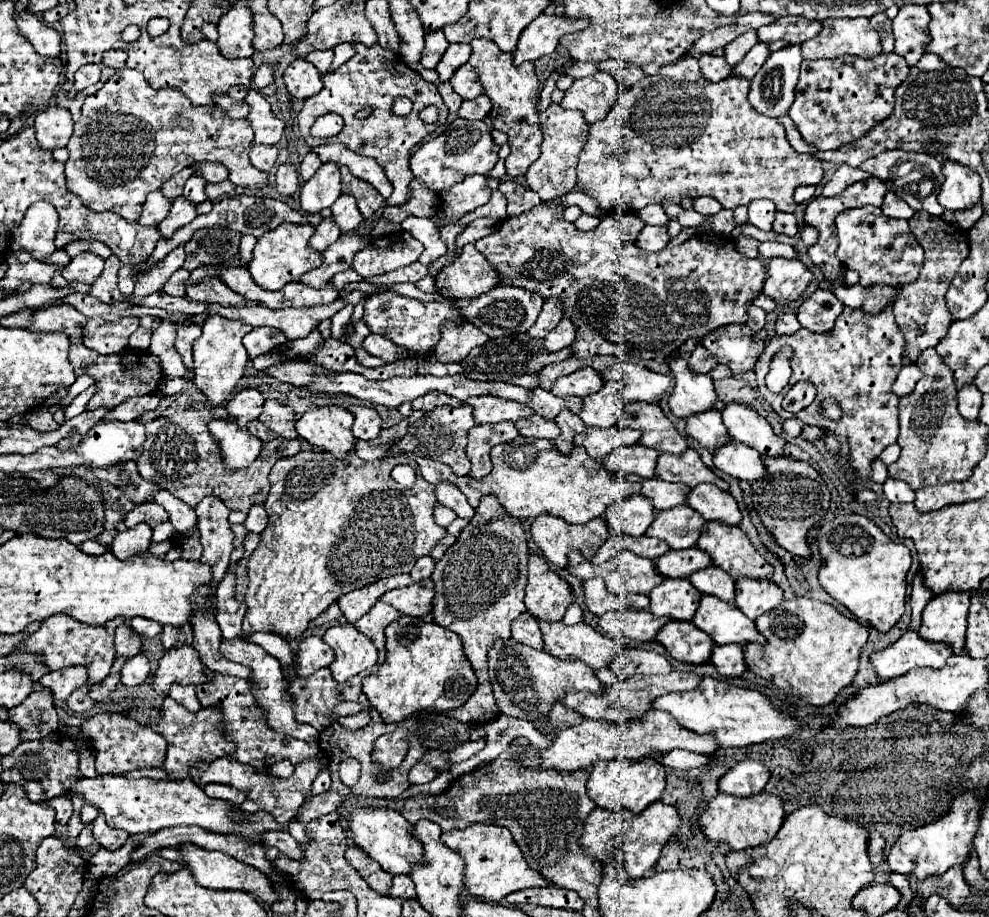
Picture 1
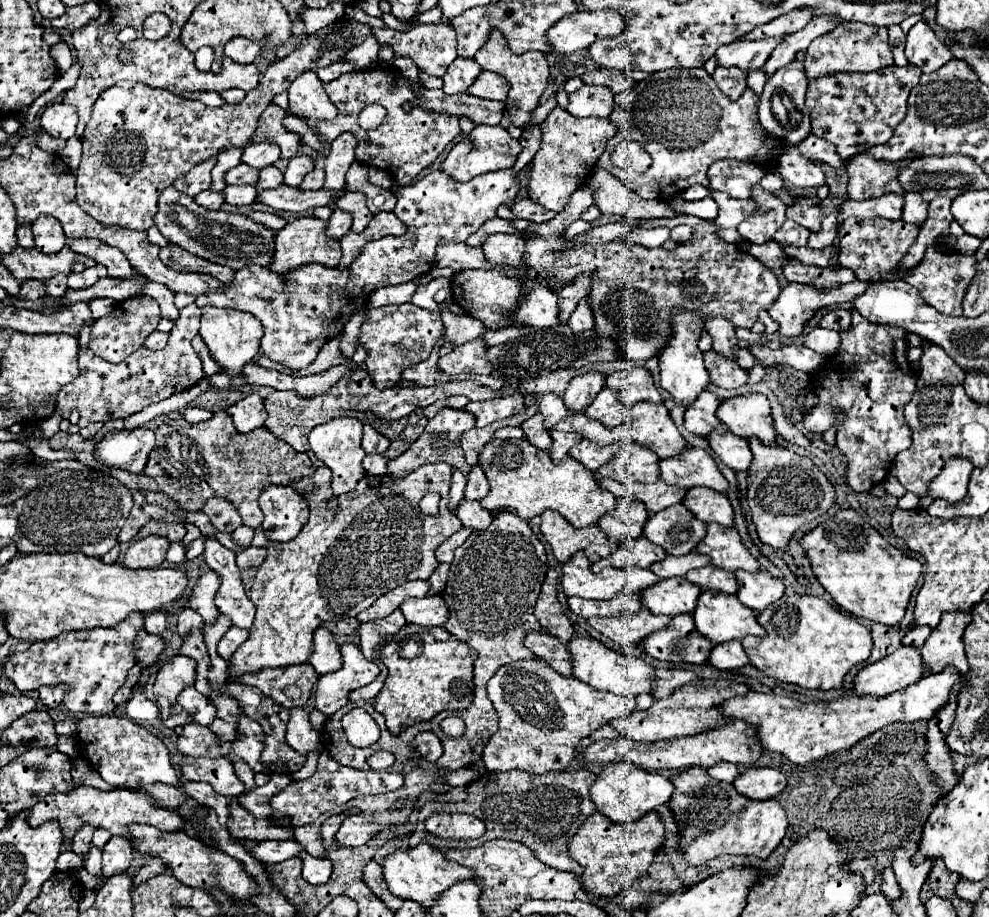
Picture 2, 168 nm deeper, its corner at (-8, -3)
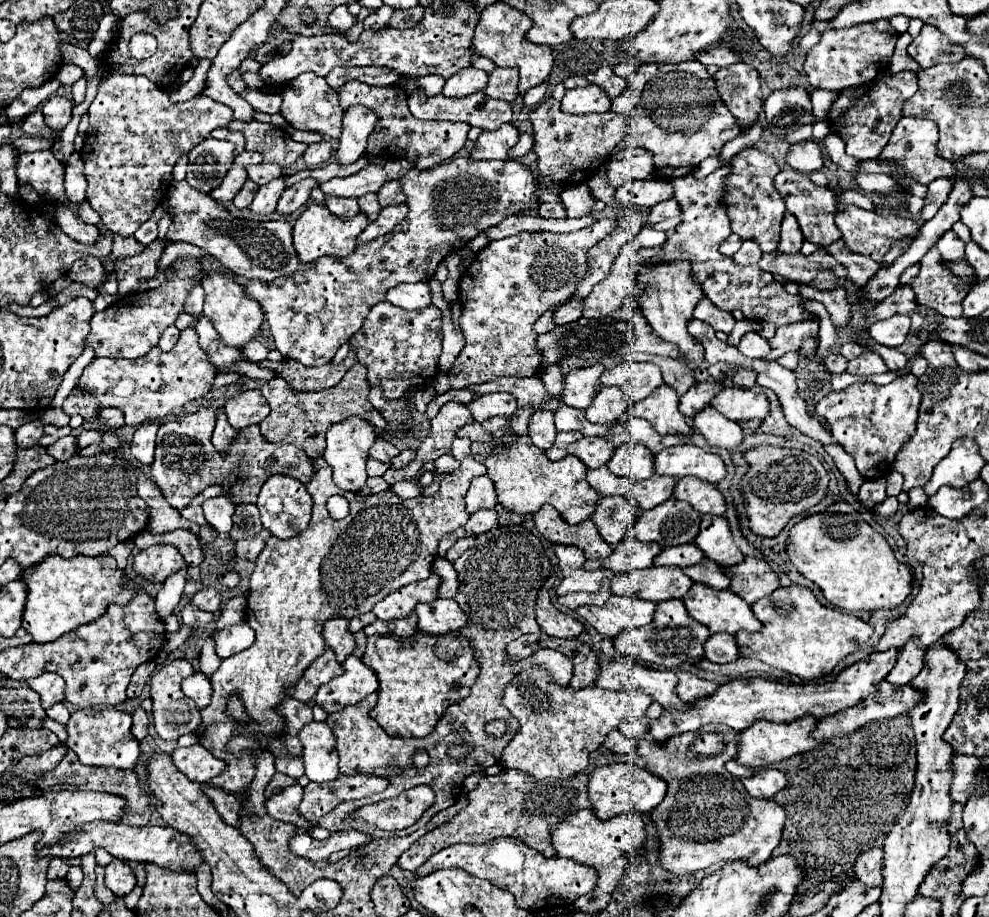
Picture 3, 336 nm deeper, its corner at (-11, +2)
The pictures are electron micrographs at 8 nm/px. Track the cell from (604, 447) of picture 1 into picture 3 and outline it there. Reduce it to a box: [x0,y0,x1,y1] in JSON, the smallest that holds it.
[568,437,614,469]

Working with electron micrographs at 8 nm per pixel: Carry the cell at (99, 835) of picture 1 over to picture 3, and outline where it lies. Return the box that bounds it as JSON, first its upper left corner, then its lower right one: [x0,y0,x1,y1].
[106,859,136,897]

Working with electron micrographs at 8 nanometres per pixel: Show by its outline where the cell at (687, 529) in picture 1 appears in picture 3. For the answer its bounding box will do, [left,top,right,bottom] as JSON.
[630,499,700,547]

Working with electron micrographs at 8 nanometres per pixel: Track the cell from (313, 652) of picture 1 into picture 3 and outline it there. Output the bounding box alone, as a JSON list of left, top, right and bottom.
[322,617,356,663]

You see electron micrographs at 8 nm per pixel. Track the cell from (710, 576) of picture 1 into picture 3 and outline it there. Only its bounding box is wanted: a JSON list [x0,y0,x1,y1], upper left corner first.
[684,557,728,589]

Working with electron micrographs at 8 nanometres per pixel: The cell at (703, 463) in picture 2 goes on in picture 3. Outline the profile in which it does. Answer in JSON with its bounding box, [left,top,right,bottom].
[654,443,726,483]

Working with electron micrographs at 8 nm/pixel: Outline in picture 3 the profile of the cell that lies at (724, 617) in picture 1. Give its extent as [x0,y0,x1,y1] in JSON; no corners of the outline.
[682,583,762,633]

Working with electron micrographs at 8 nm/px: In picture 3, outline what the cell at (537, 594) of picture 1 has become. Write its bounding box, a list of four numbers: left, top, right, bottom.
[536,579,584,639]

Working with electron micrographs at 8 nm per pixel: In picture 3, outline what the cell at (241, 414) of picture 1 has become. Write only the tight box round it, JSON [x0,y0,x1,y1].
[224,389,270,429]

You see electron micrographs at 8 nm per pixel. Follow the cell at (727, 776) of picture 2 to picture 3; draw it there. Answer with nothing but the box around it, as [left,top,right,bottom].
[726,759,754,777]

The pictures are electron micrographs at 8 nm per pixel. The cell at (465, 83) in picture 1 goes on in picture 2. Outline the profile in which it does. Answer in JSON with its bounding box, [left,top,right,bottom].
[467,70,509,100]

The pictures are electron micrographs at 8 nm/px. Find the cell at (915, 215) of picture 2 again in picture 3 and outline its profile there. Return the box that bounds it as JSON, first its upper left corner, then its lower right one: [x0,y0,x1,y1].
[920,179,954,221]

